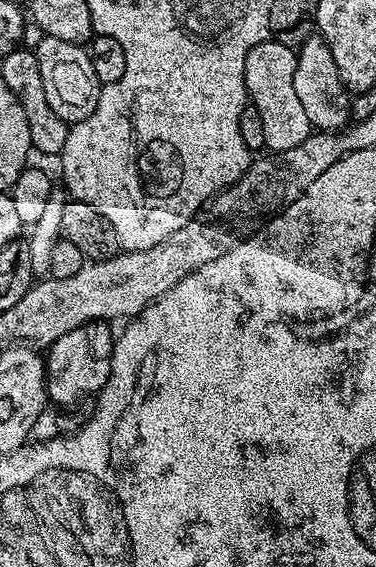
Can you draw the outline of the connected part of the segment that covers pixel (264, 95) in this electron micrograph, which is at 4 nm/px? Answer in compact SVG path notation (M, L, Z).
M272 37L247 52L245 94L251 106L259 109L259 117L263 117L263 137L270 152L295 149L295 145L303 145L311 134L303 101L299 101L299 93L295 93L296 59L294 48L278 43Z

